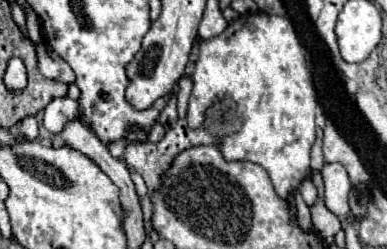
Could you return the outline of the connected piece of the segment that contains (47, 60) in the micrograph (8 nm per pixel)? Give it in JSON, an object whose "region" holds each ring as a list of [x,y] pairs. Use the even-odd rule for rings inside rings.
{"region":[[[40,44],[40,46],[36,48],[36,54],[38,54],[40,72],[42,72],[46,78],[62,80],[64,84],[74,84],[74,82],[76,82],[76,76],[74,76],[74,72],[70,70],[70,66],[68,66],[56,52],[50,52],[50,48],[46,48],[46,44]]]}

